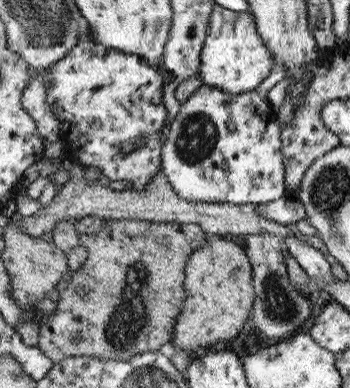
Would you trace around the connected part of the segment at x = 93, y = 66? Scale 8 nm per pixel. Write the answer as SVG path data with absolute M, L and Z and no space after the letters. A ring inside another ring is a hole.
M86 35L82 42L73 49L66 59L59 61L42 75L51 79L49 104L63 123L62 142L66 145L66 158L80 161L87 167L102 168L110 180L126 181L129 191L145 191L153 183L154 177L162 172L161 150L164 145L160 140L160 129L166 121L166 107L162 104L166 69L162 65L149 65L145 58L135 53L130 55L118 49L102 45L92 35ZM146 137L146 143L136 147L130 153L120 153L124 141L136 141Z

